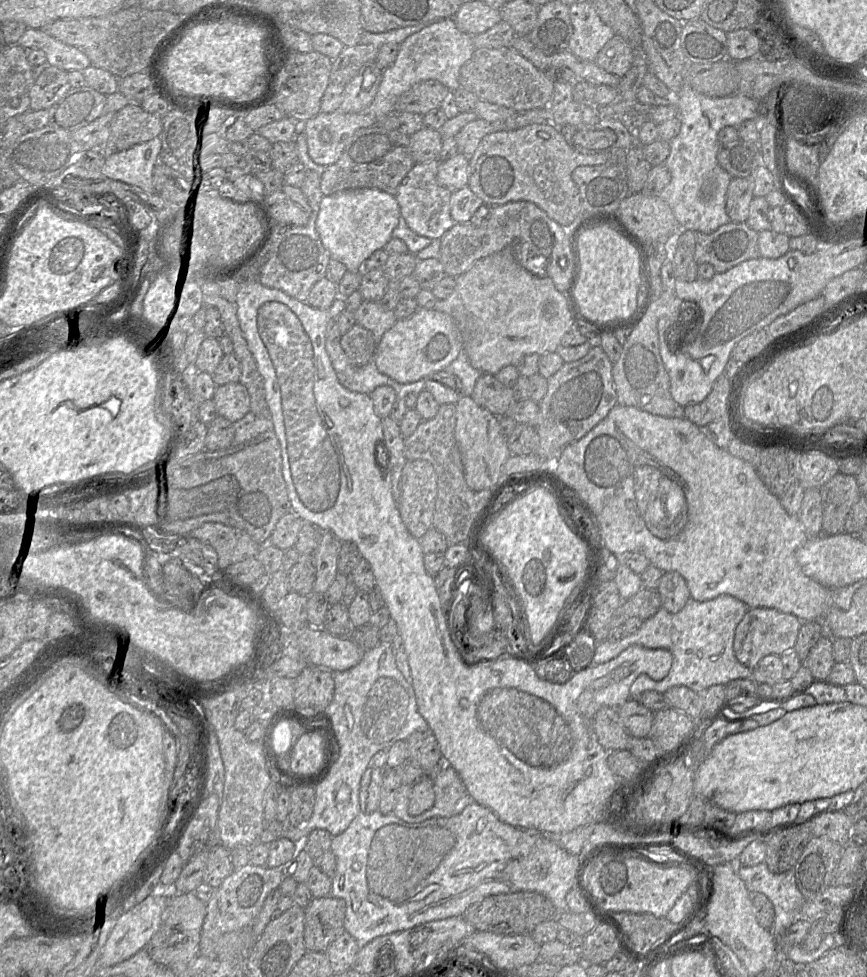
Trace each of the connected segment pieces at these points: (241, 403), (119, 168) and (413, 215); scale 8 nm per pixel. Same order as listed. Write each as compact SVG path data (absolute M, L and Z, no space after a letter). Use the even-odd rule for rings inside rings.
M240 382L218 386L213 401L218 415L232 423L241 420L250 412L249 393Z
M156 137L119 152L106 152L101 169L104 177L155 193L153 171L161 160L161 140Z
M437 159L428 163L415 164L400 183L395 196L400 214L408 227L416 234L432 240L440 239L455 224L450 213L450 198L453 191L437 180L440 162Z

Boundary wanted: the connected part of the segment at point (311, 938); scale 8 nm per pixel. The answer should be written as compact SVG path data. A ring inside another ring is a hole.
M328 895L313 898L304 908L304 945L307 952L326 952L343 932L346 916L344 899Z

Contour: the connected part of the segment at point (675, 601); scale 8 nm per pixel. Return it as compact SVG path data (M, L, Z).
M663 572L657 591L661 606L671 613L679 612L690 598L687 582L678 572Z

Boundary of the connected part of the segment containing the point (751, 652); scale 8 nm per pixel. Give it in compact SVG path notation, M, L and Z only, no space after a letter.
M768 607L749 609L735 629L733 650L738 661L750 669L769 654L786 653L794 649L802 620L793 614Z

